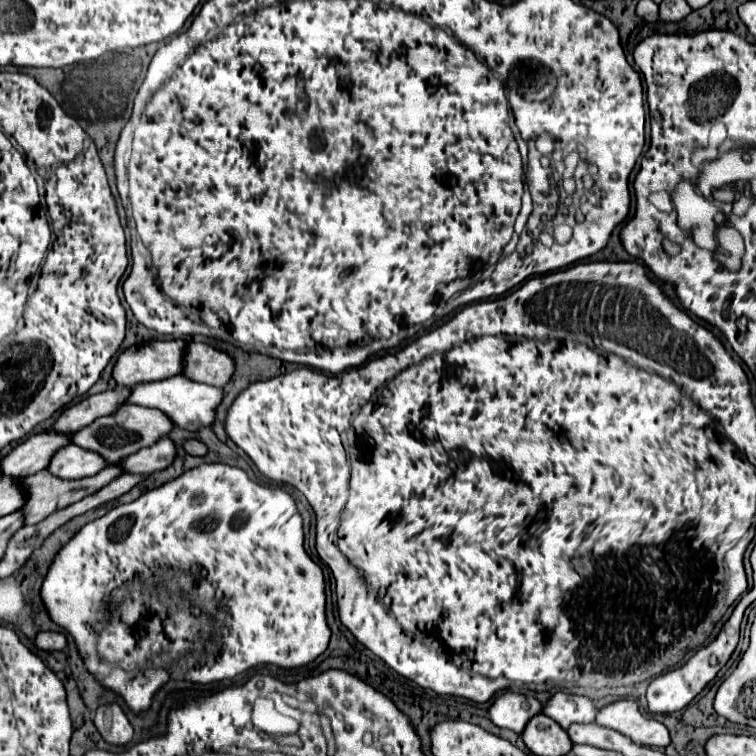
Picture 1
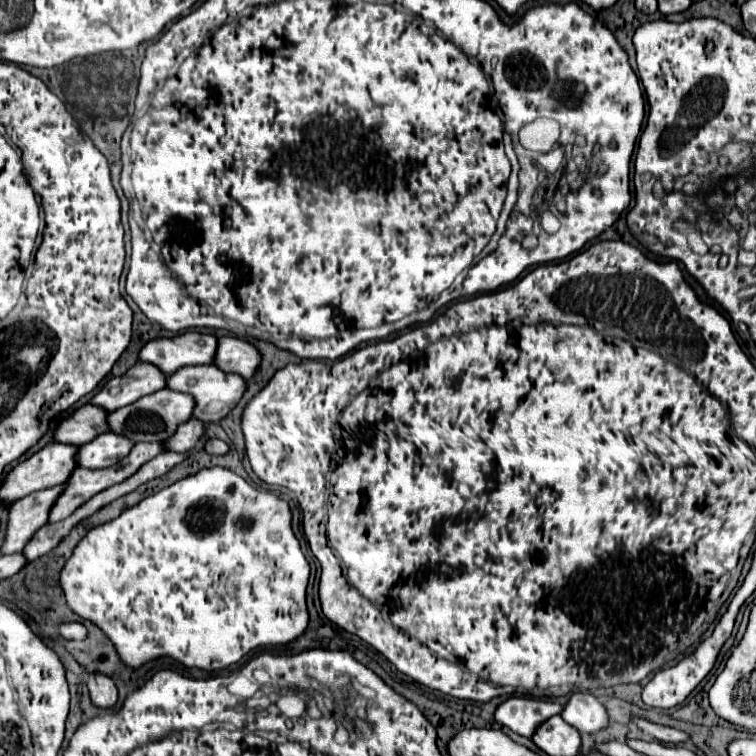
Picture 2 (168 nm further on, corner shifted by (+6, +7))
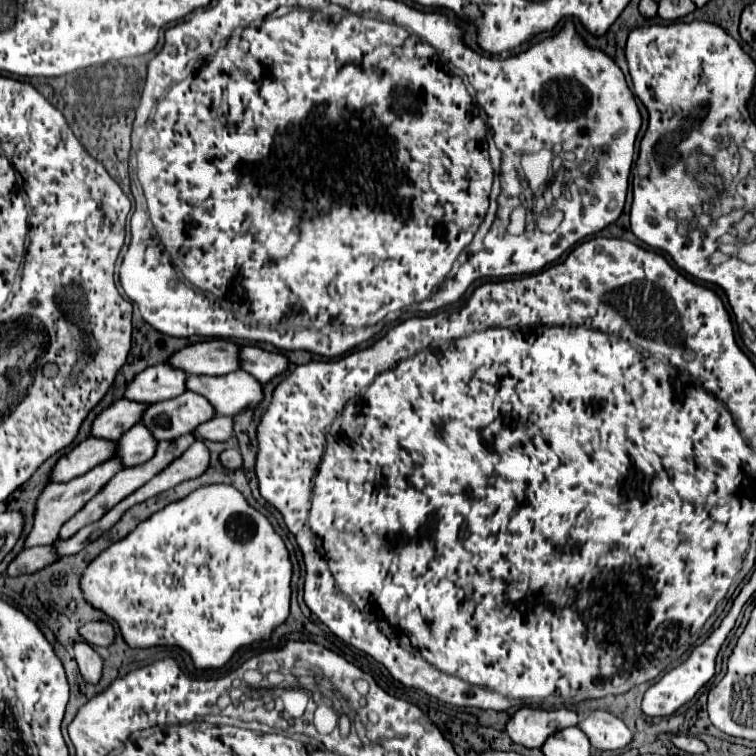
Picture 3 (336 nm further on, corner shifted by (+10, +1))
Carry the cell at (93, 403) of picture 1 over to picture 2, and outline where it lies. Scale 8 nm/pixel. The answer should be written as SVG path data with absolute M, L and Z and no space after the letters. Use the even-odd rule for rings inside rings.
M137 363L125 375L113 377L91 401L93 405L103 405L105 409L113 411L125 407L145 395L165 389L167 375L161 369L155 369L151 363Z

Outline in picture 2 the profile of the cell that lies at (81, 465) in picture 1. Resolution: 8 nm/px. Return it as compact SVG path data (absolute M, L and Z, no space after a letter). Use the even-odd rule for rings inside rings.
M103 433L87 445L81 445L77 453L77 463L85 469L105 469L129 455L135 441L129 437L117 437L117 433Z

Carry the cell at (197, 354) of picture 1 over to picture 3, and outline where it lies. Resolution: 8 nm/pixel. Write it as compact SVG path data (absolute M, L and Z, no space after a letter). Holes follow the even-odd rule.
M239 347L241 369L253 375L259 383L267 383L287 367L287 359L279 353L269 353L259 347Z

